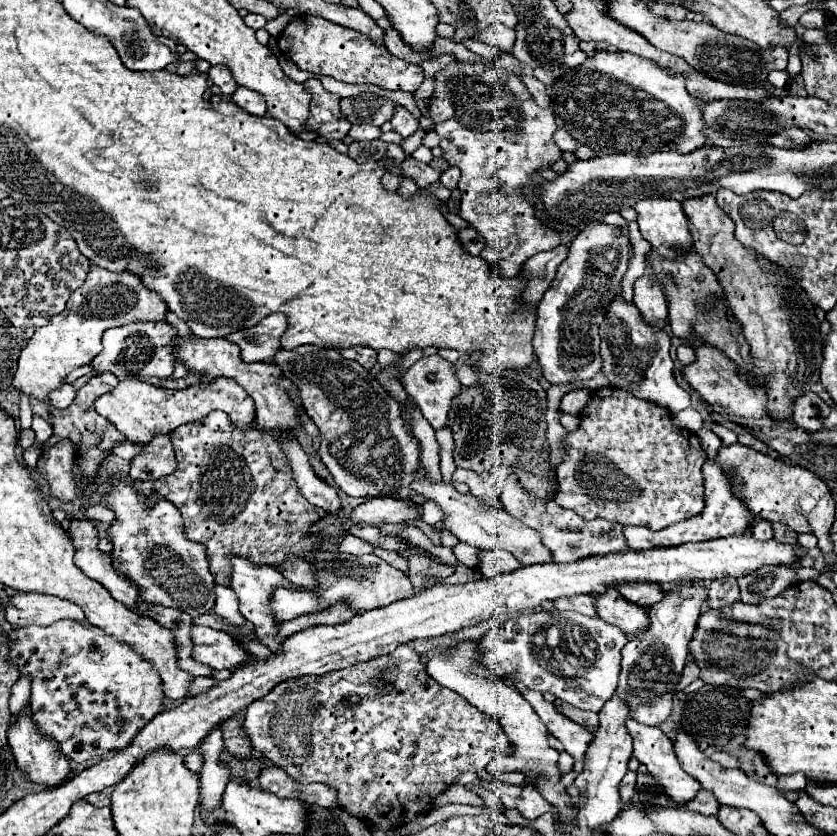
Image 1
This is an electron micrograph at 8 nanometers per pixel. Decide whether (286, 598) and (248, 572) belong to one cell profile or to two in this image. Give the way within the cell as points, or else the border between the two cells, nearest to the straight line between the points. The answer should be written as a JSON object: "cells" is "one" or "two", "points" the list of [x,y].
{"cells":"two","points":[[278,624],[276,624],[276,621],[274,620],[273,612],[271,611],[269,605],[270,596],[276,588],[295,587]]}

